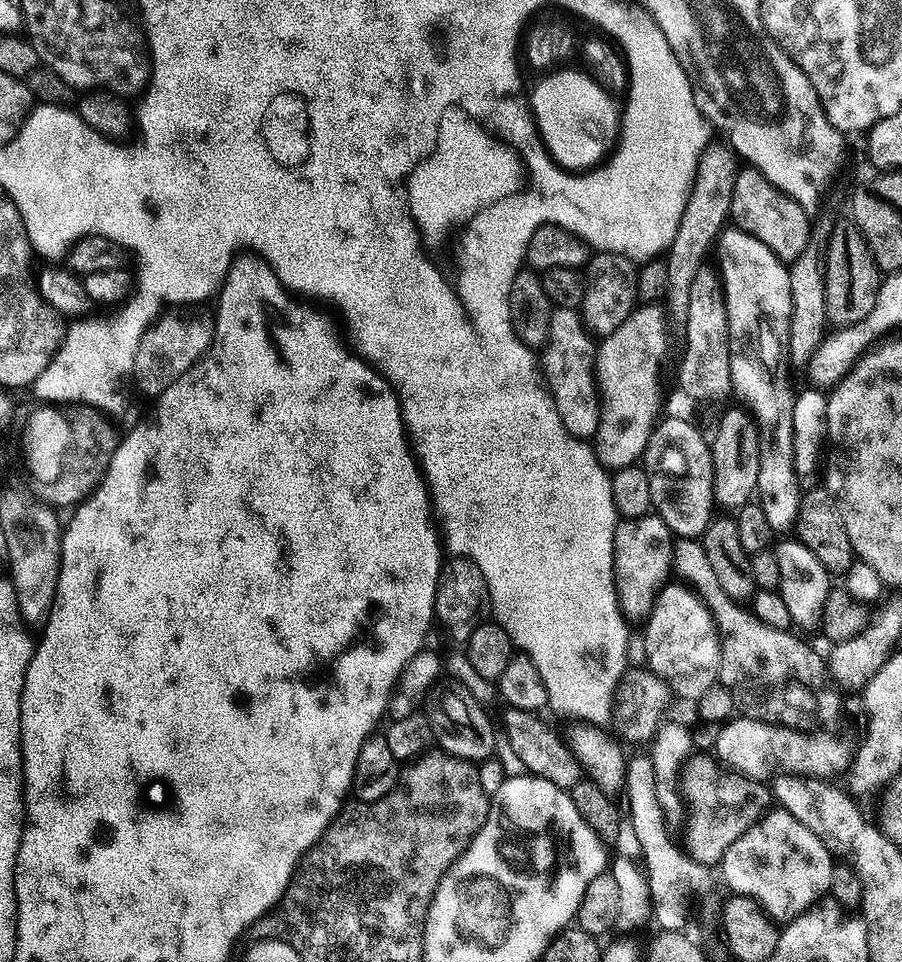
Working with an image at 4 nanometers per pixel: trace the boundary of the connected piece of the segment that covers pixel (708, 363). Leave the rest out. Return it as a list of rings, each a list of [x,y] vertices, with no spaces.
[[[700,271],[690,282],[690,306],[686,306],[682,325],[684,357],[680,360],[680,388],[696,400],[720,400],[733,395],[724,286],[715,271],[708,271]]]

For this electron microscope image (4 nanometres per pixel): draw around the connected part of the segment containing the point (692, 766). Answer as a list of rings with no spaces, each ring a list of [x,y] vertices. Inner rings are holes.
[[[692,754],[679,774],[679,791],[687,808],[682,829],[682,847],[697,862],[707,866],[719,865],[726,850],[763,818],[773,807],[774,797],[763,780],[752,780],[741,772],[725,766],[715,755]]]

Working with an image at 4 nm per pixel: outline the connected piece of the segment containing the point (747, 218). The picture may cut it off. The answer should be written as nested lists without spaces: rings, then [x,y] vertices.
[[[751,166],[741,167],[737,174],[730,220],[735,227],[758,238],[762,246],[766,246],[779,260],[785,262],[796,260],[798,254],[806,250],[814,232],[813,225],[808,225],[809,213],[804,212],[802,206],[794,202],[794,198],[775,188],[758,169]]]

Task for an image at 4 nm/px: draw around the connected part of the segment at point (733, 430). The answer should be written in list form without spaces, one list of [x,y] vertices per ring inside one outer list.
[[[735,406],[729,412],[724,412],[720,416],[720,421],[716,424],[716,433],[710,436],[713,460],[713,490],[714,501],[720,504],[721,509],[740,508],[756,494],[756,483],[758,482],[758,454],[760,453],[760,431],[756,429],[756,421],[743,407]]]

